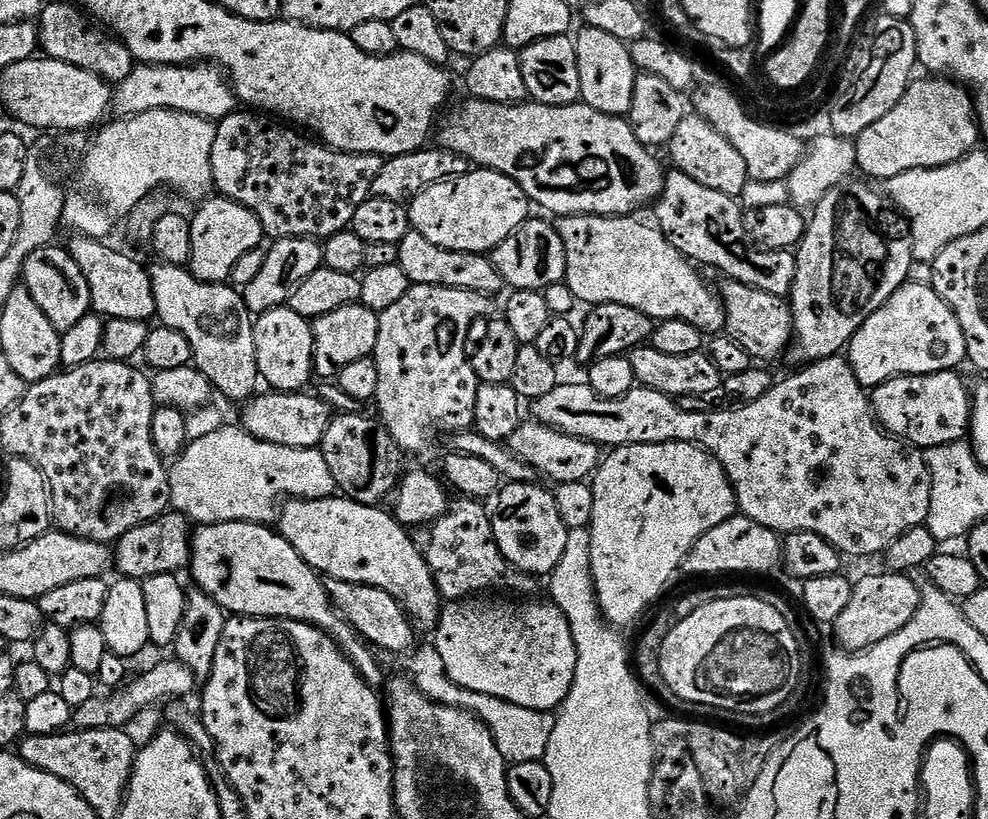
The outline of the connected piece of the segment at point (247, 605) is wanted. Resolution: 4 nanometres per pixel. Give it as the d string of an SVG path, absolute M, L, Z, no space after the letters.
M230 521L197 527L191 537L190 573L196 579L195 587L210 594L225 612L237 616L297 620L321 628L340 645L370 687L379 689L385 683L386 675L376 661L377 653L352 625L344 621L332 605L320 573L301 558L298 550L294 550L279 531L263 524Z

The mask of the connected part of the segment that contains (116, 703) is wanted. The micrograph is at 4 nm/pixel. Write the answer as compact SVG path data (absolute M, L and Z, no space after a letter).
M169 658L169 660L162 661L161 664L154 665L149 672L142 673L136 681L134 680L111 694L97 694L94 698L90 698L90 702L78 706L72 713L72 724L81 732L103 728L127 729L128 723L139 712L144 712L147 708L154 707L155 704L163 705L165 702L184 700L195 688L196 691L198 688L194 674L190 674L190 670L186 670L186 666L182 666L182 662L175 658Z

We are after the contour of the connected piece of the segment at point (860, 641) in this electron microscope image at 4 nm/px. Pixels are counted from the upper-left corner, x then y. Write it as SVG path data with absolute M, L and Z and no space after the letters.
M883 570L877 576L864 576L855 581L850 598L850 606L842 610L837 618L834 631L836 640L841 644L843 651L848 654L866 652L878 642L898 634L920 606L922 588L912 581L911 575L903 572Z

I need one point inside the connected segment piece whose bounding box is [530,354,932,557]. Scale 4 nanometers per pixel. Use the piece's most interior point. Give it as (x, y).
(809, 456)

